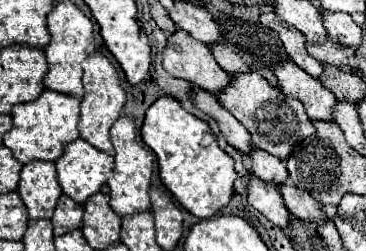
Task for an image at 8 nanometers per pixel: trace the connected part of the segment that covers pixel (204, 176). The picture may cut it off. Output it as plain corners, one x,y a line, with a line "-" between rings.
161,96
147,110
141,126
143,142
157,154
161,182
179,200
179,204
199,220
215,216
229,204
233,196
233,182
237,178
233,158
223,152
217,142
207,148
201,146
201,138
207,132
211,132
209,124
185,112
183,106
171,96

